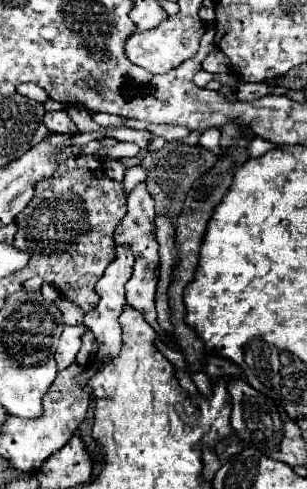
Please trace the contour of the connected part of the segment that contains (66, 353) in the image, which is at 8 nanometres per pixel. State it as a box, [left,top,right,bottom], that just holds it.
[54,324,88,370]

